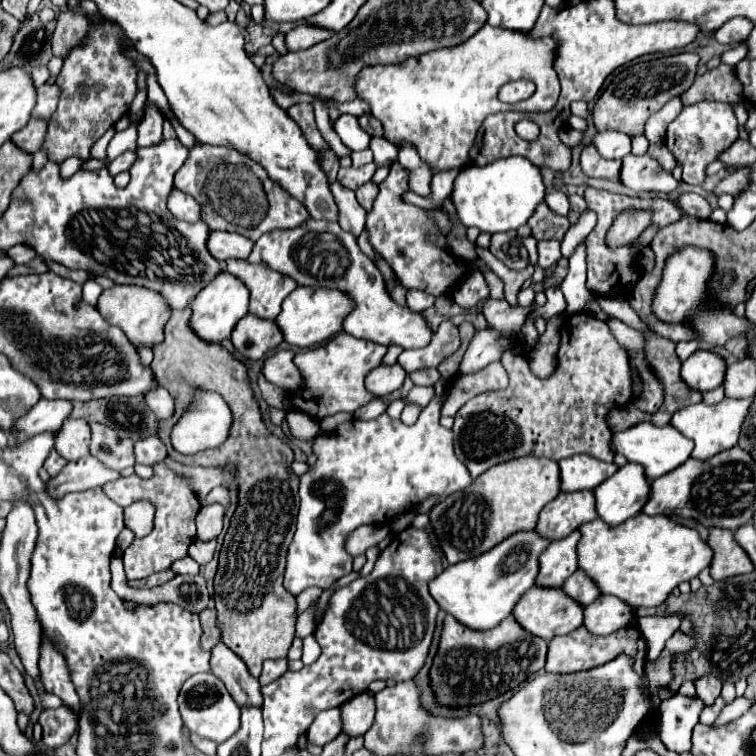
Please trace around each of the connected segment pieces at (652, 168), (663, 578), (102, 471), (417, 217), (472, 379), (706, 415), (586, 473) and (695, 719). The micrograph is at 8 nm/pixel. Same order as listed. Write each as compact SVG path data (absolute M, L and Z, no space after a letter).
M627 155L623 159L623 167L619 171L619 181L637 193L653 191L653 193L671 193L677 189L677 181L671 173L663 171L661 165L649 155Z
M635 515L621 525L607 525L601 519L583 523L579 527L583 539L579 541L577 555L579 567L599 583L601 593L617 595L631 607L661 605L667 595L683 581L691 581L711 565L713 549L699 537L697 529L685 527L667 515Z
M87 455L77 461L69 461L55 477L51 477L45 483L45 487L47 487L45 493L51 495L53 499L61 499L67 493L101 487L115 479L119 479L117 471L103 467L103 463L99 463L95 457Z
M393 163L389 177L379 185L379 195L375 199L373 209L367 213L369 241L373 249L393 267L397 279L407 289L421 289L435 297L453 293L455 287L467 275L467 263L461 257L447 253L445 249L427 239L431 233L439 235L441 231L427 209L403 201L403 193L407 191L409 171L399 163Z
M491 363L475 373L463 373L455 375L449 381L449 391L441 407L441 415L453 417L461 405L465 405L471 397L483 393L483 391L493 391L493 389L505 389L509 383L507 371L503 369L501 363Z
M725 397L717 405L697 403L697 405L689 405L685 409L679 409L673 415L671 425L677 427L685 437L695 441L695 449L693 449L691 457L695 457L695 459L709 459L713 455L717 455L717 453L737 445L741 427L745 423L745 419L751 415L751 405L753 405L753 397L749 397L749 399L731 399L731 397Z
M575 455L561 459L559 467L561 467L561 491L595 489L619 469L615 463L605 463L601 459L593 459L591 455Z
M675 695L665 699L657 711L657 733L669 751L683 753L691 749L691 731L699 723L699 713L703 703L699 699L689 699Z

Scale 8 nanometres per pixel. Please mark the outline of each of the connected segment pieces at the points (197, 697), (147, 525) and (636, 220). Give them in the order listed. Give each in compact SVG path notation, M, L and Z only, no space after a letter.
M207 671L207 675L209 675L209 683L201 683L193 677L183 685L179 693L179 709L181 709L183 723L191 733L197 733L199 737L211 739L217 745L221 745L223 741L227 741L231 735L239 731L241 709L235 705L231 695L227 695L227 689L223 687L223 683L219 683L219 679L213 673Z
M135 501L125 507L125 525L135 533L136 538L147 536L153 529L155 505L151 501Z
M629 211L623 213L611 227L607 239L611 243L611 247L619 247L635 237L639 237L643 233L643 229L649 225L649 215L647 211Z

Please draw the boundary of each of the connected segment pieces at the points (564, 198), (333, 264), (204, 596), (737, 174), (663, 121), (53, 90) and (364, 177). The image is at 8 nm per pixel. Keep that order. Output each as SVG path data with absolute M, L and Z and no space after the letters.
M553 191L547 195L547 205L559 213L559 215L567 216L570 211L570 203L568 200L568 195L563 193L563 191Z
M309 219L291 231L271 231L255 243L249 261L269 263L269 267L279 269L279 273L293 277L297 285L329 287L349 293L355 299L355 311L345 319L345 331L349 335L371 339L385 347L401 345L405 349L425 347L433 337L421 313L413 313L391 299L377 265L359 249L355 235L343 231L337 221Z
M117 546L110 563L111 588L123 600L137 601L153 607L157 603L175 603L191 613L201 613L209 605L207 581L201 575L177 575L155 589L134 589L127 583L122 560L123 550Z
M749 167L739 169L739 171L731 171L725 179L721 179L721 181L717 183L717 187L713 189L713 193L715 193L717 197L723 195L723 193L739 195L747 185L749 185Z
M675 97L671 99L671 103L667 103L667 107L663 107L661 111L657 111L645 125L645 137L651 141L651 143L657 143L663 139L663 131L667 129L667 123L671 119L675 119L675 115L681 111L681 99Z
M57 85L37 87L37 103L35 103L35 109L31 111L31 117L49 119L55 113L57 101L59 101L59 87Z
M369 163L369 165L363 165L363 167L347 167L347 169L339 169L337 173L337 181L347 187L347 189L357 189L359 185L363 185L365 181L371 181L371 177L375 175L377 171L377 165L375 163Z

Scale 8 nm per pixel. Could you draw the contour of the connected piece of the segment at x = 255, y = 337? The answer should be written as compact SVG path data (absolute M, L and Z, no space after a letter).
M247 315L237 323L231 339L241 355L249 359L261 359L283 341L283 333L277 323Z

